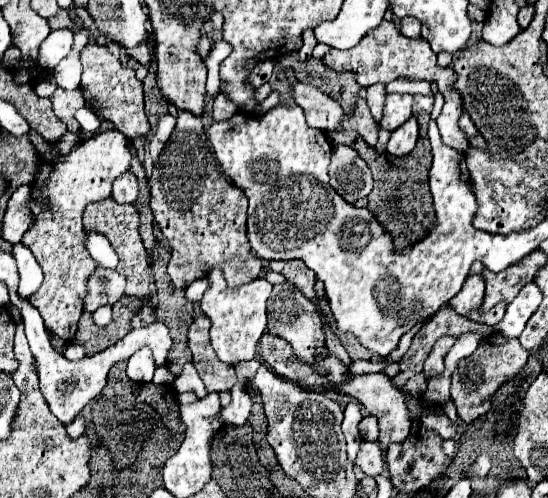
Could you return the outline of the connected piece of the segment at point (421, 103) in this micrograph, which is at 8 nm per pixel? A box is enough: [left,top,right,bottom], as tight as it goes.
[354,96,436,250]

